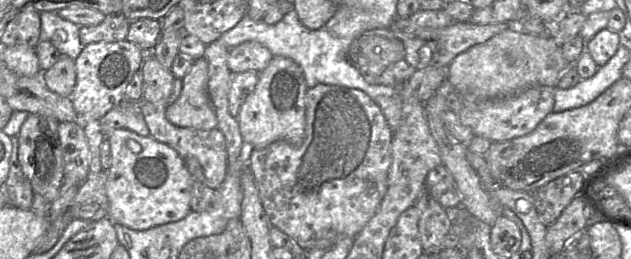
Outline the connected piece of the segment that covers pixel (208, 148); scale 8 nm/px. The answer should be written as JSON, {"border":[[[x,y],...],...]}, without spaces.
{"border":[[[175,79],[172,94],[168,99],[158,103],[151,103],[143,100],[140,101],[141,111],[149,129],[149,136],[156,141],[171,147],[183,159],[187,157],[197,159],[202,167],[206,184],[212,189],[217,189],[224,181],[227,169],[227,151],[224,135],[217,128],[208,131],[180,128],[172,125],[166,119],[166,109],[177,100],[181,90],[182,79]]]}

